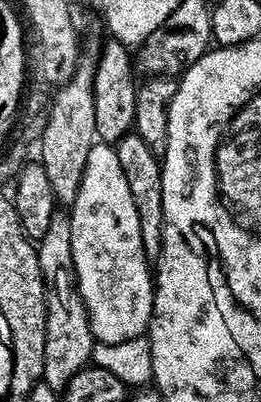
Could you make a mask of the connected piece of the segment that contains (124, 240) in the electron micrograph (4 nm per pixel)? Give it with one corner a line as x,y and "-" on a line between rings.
96,143
89,151
89,159
85,159
85,171
81,175
81,185
77,187
77,199
73,199
69,207
69,216
73,231
71,246
75,282
79,285
79,294
87,308
89,327
96,342
125,343
125,339
144,336
151,324
151,308
155,298
153,269
141,243
141,219
133,204
133,194
129,192
125,171
121,171
114,144

